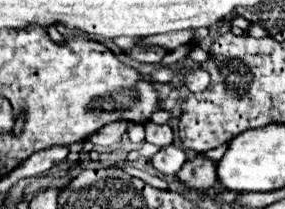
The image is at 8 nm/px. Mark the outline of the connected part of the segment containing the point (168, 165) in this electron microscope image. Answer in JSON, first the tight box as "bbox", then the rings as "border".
{"bbox":[153,145,187,175],"border":[[[167,145],[167,147],[161,147],[161,151],[153,157],[153,167],[163,175],[175,175],[185,161],[187,157],[183,149],[175,145]]]}

